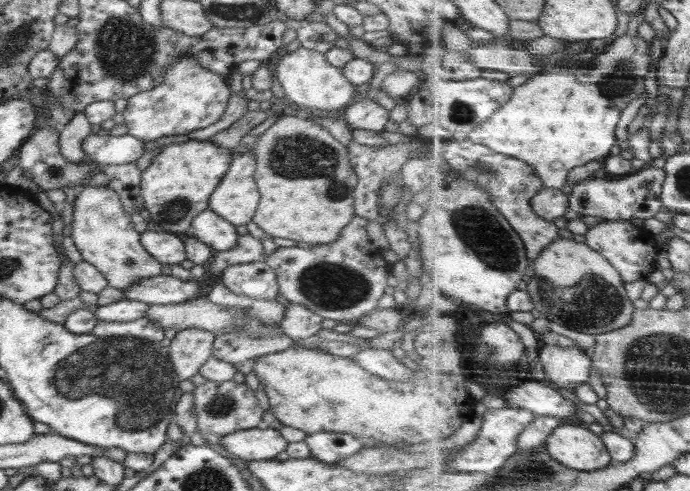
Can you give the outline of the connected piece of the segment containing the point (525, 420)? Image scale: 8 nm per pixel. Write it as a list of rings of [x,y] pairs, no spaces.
[[[511,405],[502,409],[490,409],[483,418],[483,426],[477,438],[466,445],[466,448],[446,466],[447,470],[489,472],[500,471],[508,460],[517,453],[520,435],[538,418],[531,410]]]

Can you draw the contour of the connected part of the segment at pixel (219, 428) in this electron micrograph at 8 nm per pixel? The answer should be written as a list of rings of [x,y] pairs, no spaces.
[[[208,380],[193,391],[194,416],[201,435],[226,436],[237,430],[253,429],[262,422],[263,410],[254,392],[246,384],[235,381],[216,383]]]

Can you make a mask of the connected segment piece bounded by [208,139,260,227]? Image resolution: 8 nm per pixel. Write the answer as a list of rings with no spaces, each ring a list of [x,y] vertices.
[[[256,139],[254,144],[250,144],[250,146],[243,150],[243,152],[240,152],[240,154],[233,154],[233,160],[226,175],[222,178],[220,184],[216,186],[216,189],[214,189],[214,192],[209,198],[209,209],[236,227],[247,225],[253,220],[260,200],[260,191],[258,191],[256,181],[254,181],[257,164],[254,147],[258,144],[259,140]]]

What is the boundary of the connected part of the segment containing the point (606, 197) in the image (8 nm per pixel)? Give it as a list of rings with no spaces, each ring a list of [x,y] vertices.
[[[647,165],[636,174],[626,175],[619,180],[595,178],[578,183],[571,192],[571,208],[584,216],[598,216],[607,221],[630,221],[641,218],[644,221],[654,218],[662,206],[664,183],[667,182],[668,172],[665,169]]]

